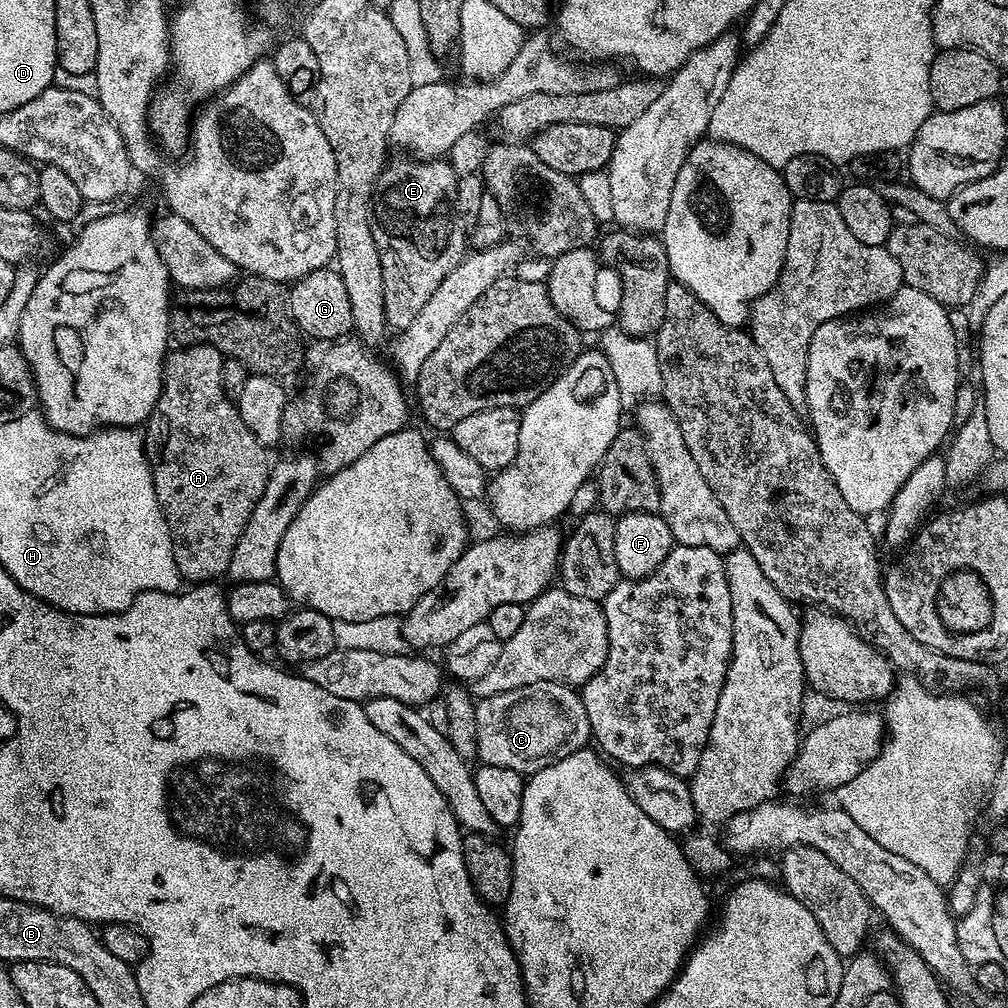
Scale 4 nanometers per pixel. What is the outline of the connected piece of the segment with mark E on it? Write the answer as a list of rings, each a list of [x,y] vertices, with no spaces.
[[[444,158],[407,159],[385,163],[372,192],[372,233],[382,258],[384,309],[392,330],[402,330],[418,318],[418,310],[430,302],[430,294],[442,286],[442,278],[446,278],[466,255],[466,232],[454,207],[458,175],[452,164]]]

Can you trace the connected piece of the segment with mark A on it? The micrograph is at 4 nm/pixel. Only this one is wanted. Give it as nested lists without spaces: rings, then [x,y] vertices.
[[[189,344],[177,347],[167,353],[164,361],[164,377],[162,378],[162,390],[158,394],[158,402],[154,410],[148,415],[146,431],[144,432],[144,452],[148,456],[148,469],[152,472],[154,482],[154,494],[158,498],[158,506],[170,526],[170,538],[174,550],[174,562],[178,566],[181,577],[188,582],[216,582],[227,573],[230,562],[234,558],[234,550],[238,546],[238,538],[246,530],[246,522],[250,522],[250,514],[254,514],[254,506],[258,506],[258,498],[262,498],[262,490],[266,490],[266,482],[270,471],[269,449],[264,447],[254,434],[250,434],[250,428],[242,422],[242,414],[223,390],[223,364],[225,357],[214,346],[209,344]]]

